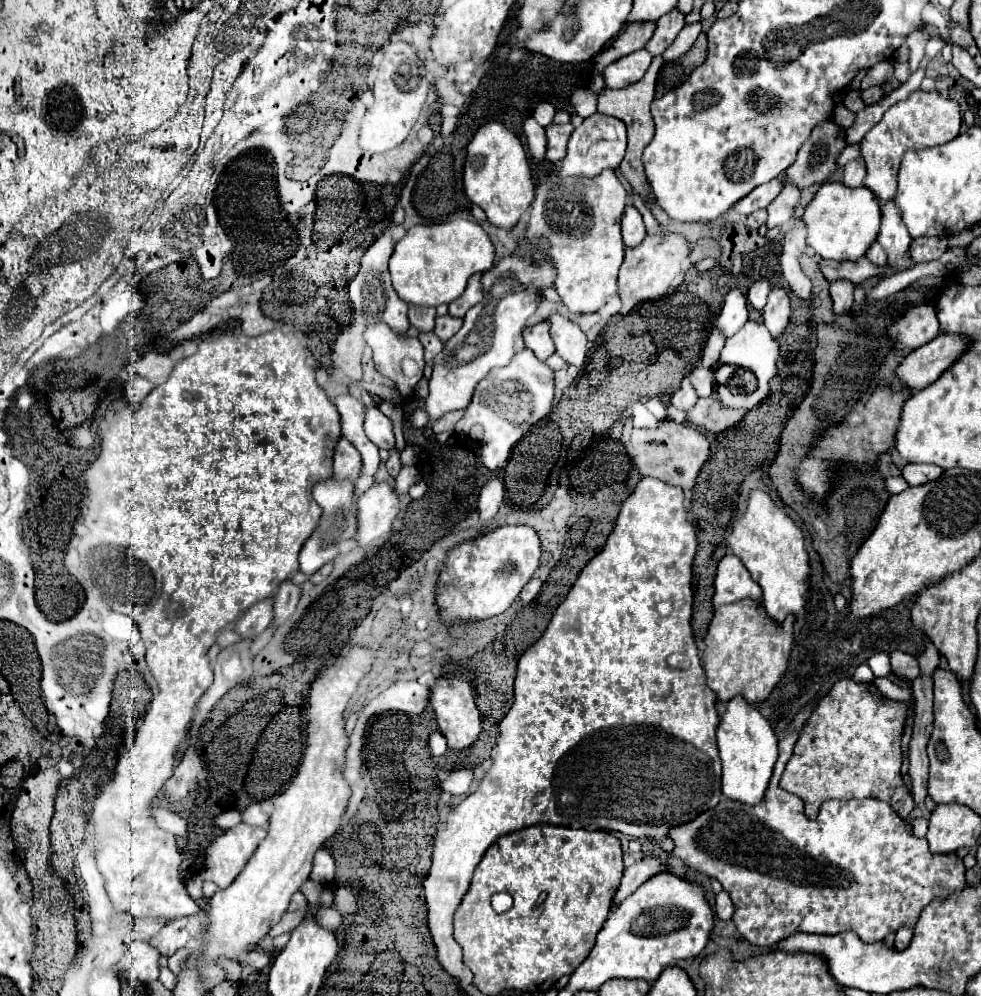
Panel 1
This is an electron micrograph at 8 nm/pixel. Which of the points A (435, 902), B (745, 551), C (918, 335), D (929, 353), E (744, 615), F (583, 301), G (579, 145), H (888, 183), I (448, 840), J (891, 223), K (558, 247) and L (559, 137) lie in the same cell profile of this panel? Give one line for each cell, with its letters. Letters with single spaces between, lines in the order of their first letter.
A I
B
C
D
E
F K
G
H
J
L

